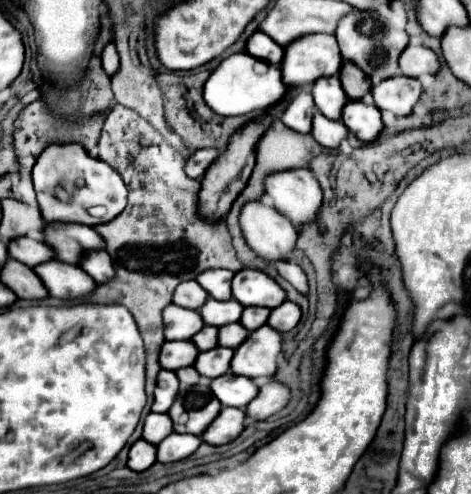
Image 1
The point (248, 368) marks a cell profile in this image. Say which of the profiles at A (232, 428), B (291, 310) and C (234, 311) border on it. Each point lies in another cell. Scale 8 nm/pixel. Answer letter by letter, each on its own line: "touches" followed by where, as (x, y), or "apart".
A: apart
B: touches (273, 328)
C: apart

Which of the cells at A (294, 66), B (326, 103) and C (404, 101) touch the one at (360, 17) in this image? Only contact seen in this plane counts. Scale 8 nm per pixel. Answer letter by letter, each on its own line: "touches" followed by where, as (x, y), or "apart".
A: touches (338, 47)
B: apart
C: touches (387, 79)

